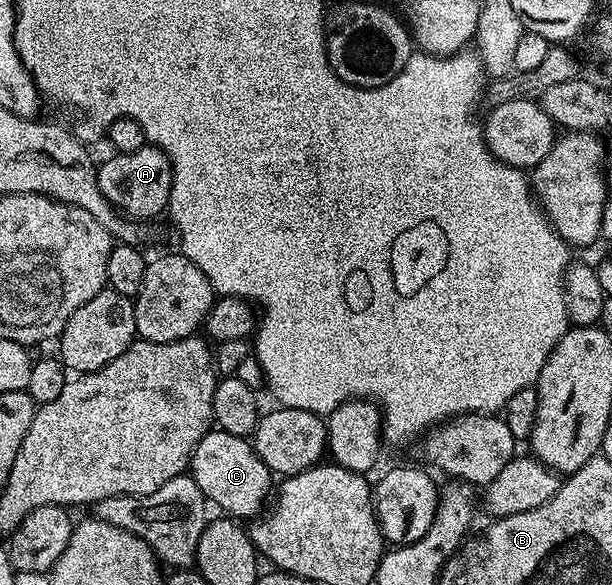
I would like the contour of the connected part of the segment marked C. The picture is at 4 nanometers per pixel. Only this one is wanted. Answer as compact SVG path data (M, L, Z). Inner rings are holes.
M218 427L212 428L197 443L191 456L189 475L195 480L197 487L201 487L208 502L232 519L258 518L273 493L273 474L257 455L254 444L246 437L229 435Z

